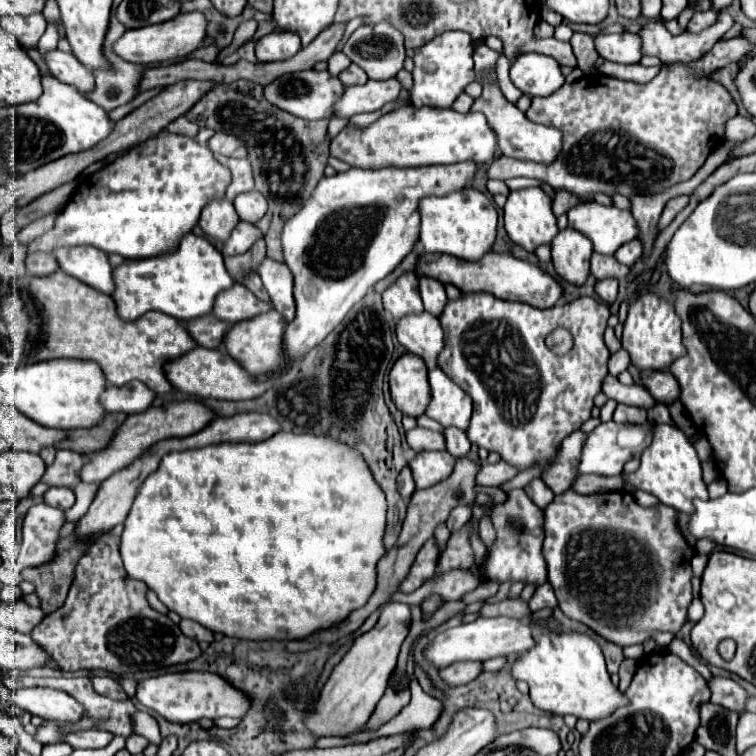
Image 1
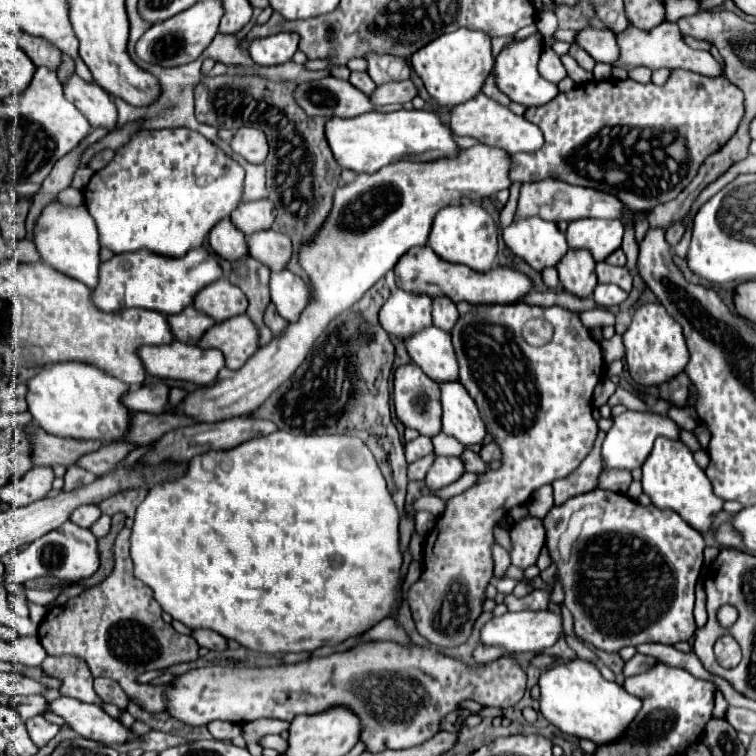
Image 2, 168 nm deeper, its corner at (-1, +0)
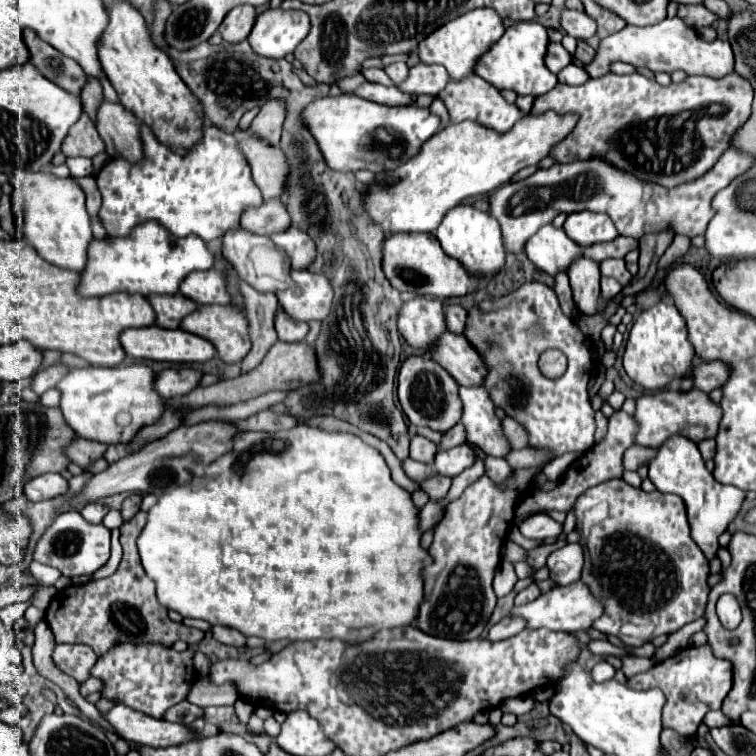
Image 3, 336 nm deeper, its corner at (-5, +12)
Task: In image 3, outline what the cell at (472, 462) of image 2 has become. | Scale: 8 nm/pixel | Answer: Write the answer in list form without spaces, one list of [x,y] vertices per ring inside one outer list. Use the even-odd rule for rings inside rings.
[[[486,456],[486,476],[490,478],[490,480],[494,480],[496,484],[500,484],[500,486],[504,486],[512,476],[514,476],[514,470],[508,466],[508,462],[506,460],[502,460],[502,458],[492,458],[492,456]]]

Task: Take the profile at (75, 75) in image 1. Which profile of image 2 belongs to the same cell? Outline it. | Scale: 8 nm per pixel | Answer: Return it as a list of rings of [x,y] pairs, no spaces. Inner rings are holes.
[[[70,74],[64,82],[64,96],[84,112],[94,128],[104,126],[112,130],[116,126],[114,102],[96,82],[86,82],[78,74]]]

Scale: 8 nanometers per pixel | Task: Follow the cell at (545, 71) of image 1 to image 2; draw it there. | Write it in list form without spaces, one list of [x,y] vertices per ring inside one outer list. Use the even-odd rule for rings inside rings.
[[[534,34],[526,40],[506,44],[504,50],[498,54],[496,64],[494,64],[496,84],[504,94],[510,96],[510,100],[520,102],[524,106],[540,106],[540,104],[546,104],[552,98],[556,98],[556,94],[560,92],[556,84],[552,84],[550,80],[540,76],[540,72],[538,72],[540,52],[542,52],[542,38],[540,38],[540,34]]]

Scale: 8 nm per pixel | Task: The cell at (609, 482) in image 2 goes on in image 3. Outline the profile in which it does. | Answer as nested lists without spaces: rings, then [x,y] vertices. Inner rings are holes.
[[[634,444],[624,454],[624,470],[638,470],[640,466],[648,464],[656,456],[656,448]]]

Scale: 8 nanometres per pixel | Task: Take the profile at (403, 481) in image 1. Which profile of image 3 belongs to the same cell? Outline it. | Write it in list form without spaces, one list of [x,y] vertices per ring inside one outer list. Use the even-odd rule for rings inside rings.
[[[458,422],[454,428],[450,428],[444,438],[442,438],[442,444],[440,444],[440,450],[448,450],[448,448],[454,448],[458,444],[464,444],[466,442],[466,428],[462,422]]]

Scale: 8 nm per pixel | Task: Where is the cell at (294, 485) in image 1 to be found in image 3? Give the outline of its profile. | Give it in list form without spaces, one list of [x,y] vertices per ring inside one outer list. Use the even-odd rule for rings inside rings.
[[[298,424],[296,428],[292,430],[280,430],[280,432],[242,432],[234,438],[234,448],[226,454],[226,456],[220,456],[216,462],[212,462],[204,476],[202,478],[194,478],[190,484],[184,484],[182,488],[174,488],[166,494],[160,496],[158,504],[148,512],[148,522],[138,538],[138,550],[140,550],[140,558],[142,558],[142,566],[146,570],[146,574],[154,580],[156,584],[156,596],[158,600],[170,608],[170,610],[176,610],[178,614],[182,614],[184,618],[200,618],[200,620],[206,620],[210,626],[228,626],[228,628],[236,628],[240,630],[244,636],[260,636],[268,642],[272,640],[316,640],[316,638],[338,638],[338,640],[344,640],[346,644],[362,644],[362,642],[368,642],[372,640],[372,636],[376,636],[380,630],[384,628],[396,628],[396,626],[410,626],[412,620],[418,616],[418,610],[420,610],[420,604],[422,604],[422,598],[424,598],[424,580],[422,580],[422,570],[426,566],[432,564],[432,556],[428,554],[428,550],[424,550],[420,546],[420,528],[418,528],[418,508],[414,506],[412,498],[410,498],[410,492],[404,490],[402,486],[398,486],[392,476],[390,476],[390,468],[386,464],[386,460],[382,458],[382,454],[368,446],[360,436],[356,434],[350,434],[350,432],[326,432],[326,430],[320,430],[320,428],[308,428],[308,426],[302,426]],[[324,626],[330,628],[330,632],[324,632]],[[368,628],[368,630],[364,630]]]

